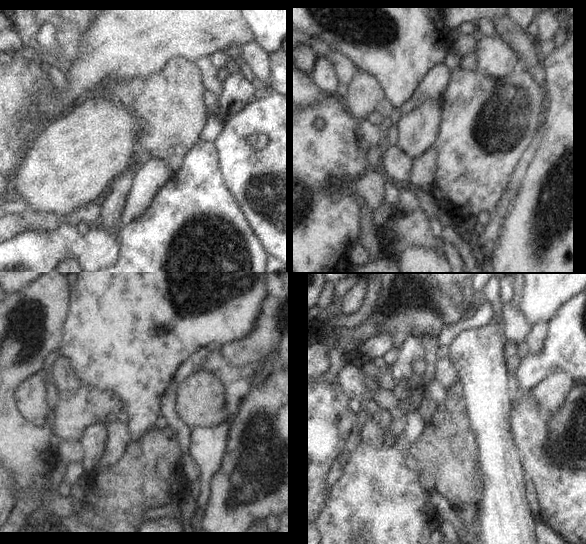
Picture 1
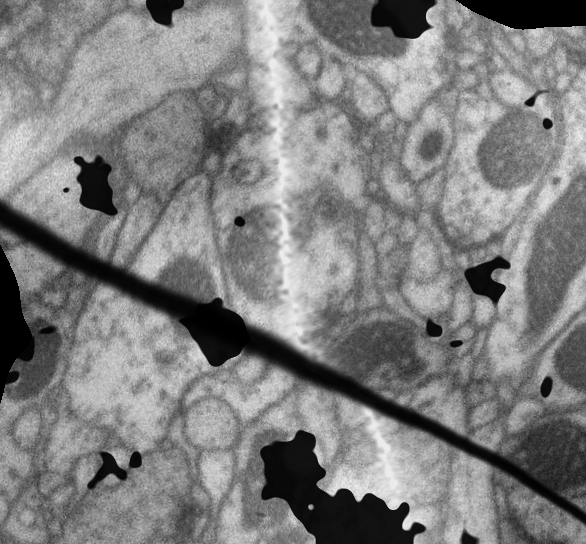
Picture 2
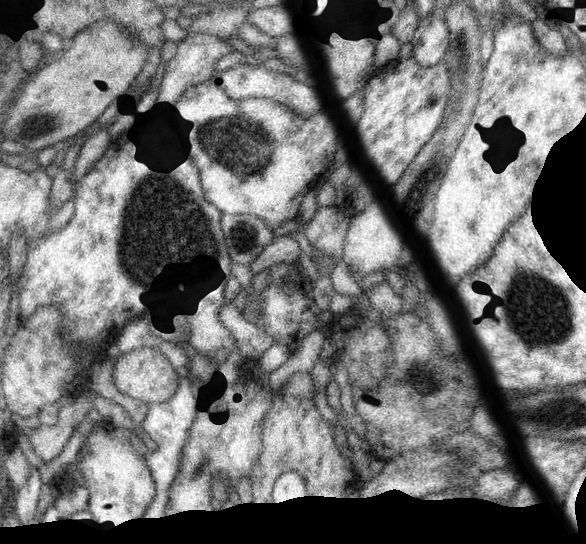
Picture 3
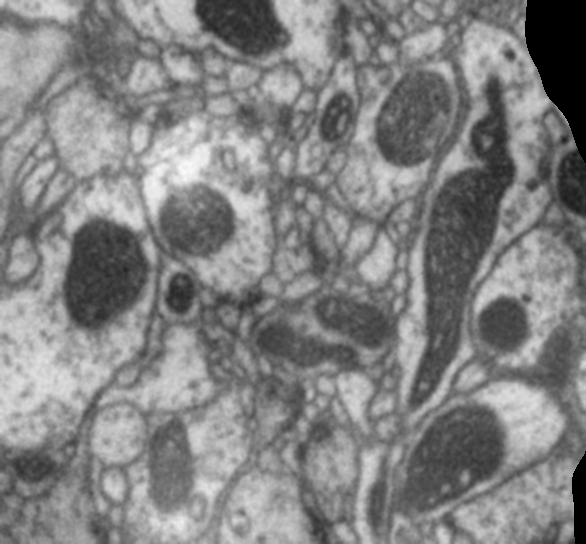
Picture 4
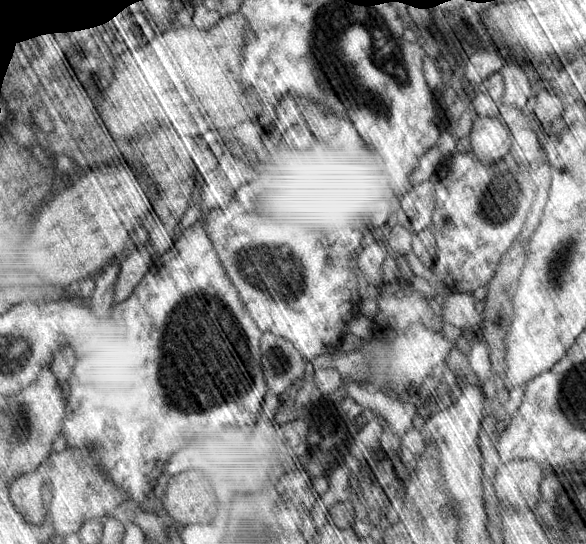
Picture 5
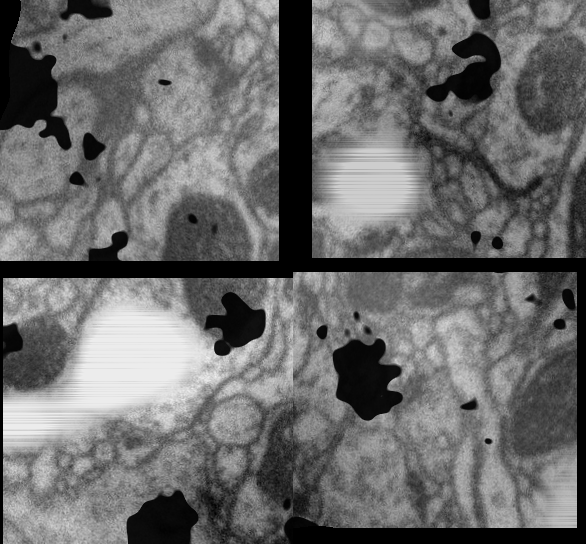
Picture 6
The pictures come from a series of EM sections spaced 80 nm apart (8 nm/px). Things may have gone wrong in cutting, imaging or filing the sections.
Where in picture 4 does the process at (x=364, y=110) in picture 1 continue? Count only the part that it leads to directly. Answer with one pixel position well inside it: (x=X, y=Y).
(x=281, y=87)

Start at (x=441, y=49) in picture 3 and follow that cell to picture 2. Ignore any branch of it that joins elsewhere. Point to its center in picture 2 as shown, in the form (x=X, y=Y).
(x=512, y=90)

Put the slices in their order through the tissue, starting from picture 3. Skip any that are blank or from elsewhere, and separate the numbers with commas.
3, 5, 1, 2, 6, 4

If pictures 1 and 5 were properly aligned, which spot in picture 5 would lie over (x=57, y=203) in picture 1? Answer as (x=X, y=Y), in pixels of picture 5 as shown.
(x=50, y=278)

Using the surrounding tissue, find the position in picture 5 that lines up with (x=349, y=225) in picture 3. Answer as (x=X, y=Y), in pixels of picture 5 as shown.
(x=386, y=358)

